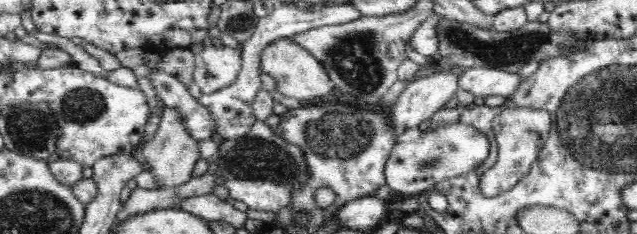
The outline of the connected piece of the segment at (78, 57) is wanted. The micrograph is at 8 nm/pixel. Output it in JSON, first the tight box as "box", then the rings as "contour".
{"box":[32,29,109,78],"contour":[[[37,29],[33,30],[32,34],[40,42],[57,44],[60,49],[66,51],[71,56],[71,63],[84,70],[84,72],[92,72],[96,76],[106,78],[106,72],[109,71],[102,68],[95,57],[87,53],[82,46],[75,45],[69,38],[56,36],[56,34],[46,34],[46,32],[40,32]]]}

